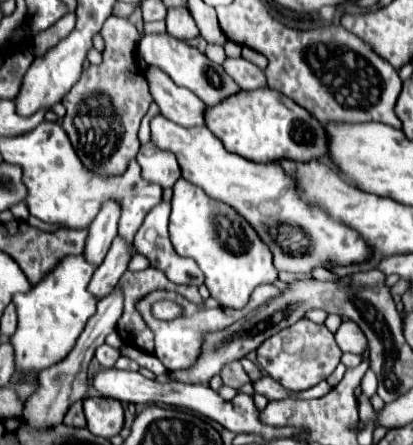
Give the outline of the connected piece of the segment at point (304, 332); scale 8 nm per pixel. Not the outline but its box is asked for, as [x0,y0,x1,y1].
[257,319,341,391]

